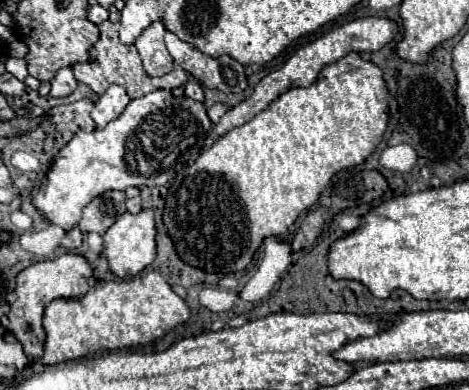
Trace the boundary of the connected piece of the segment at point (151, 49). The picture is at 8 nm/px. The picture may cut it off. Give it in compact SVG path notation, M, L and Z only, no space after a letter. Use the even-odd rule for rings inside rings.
M153 22L135 40L135 46L143 58L143 68L149 76L163 76L173 70L173 58L163 42L165 26L163 22Z

